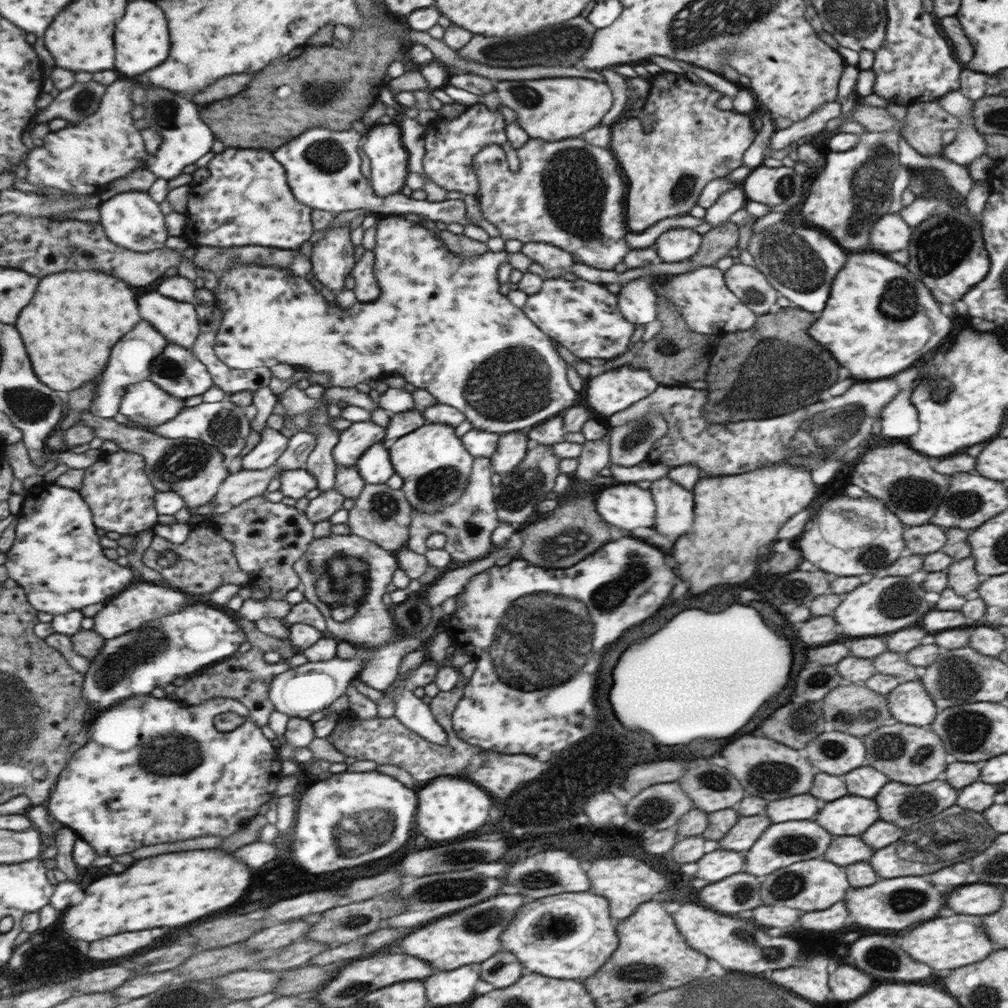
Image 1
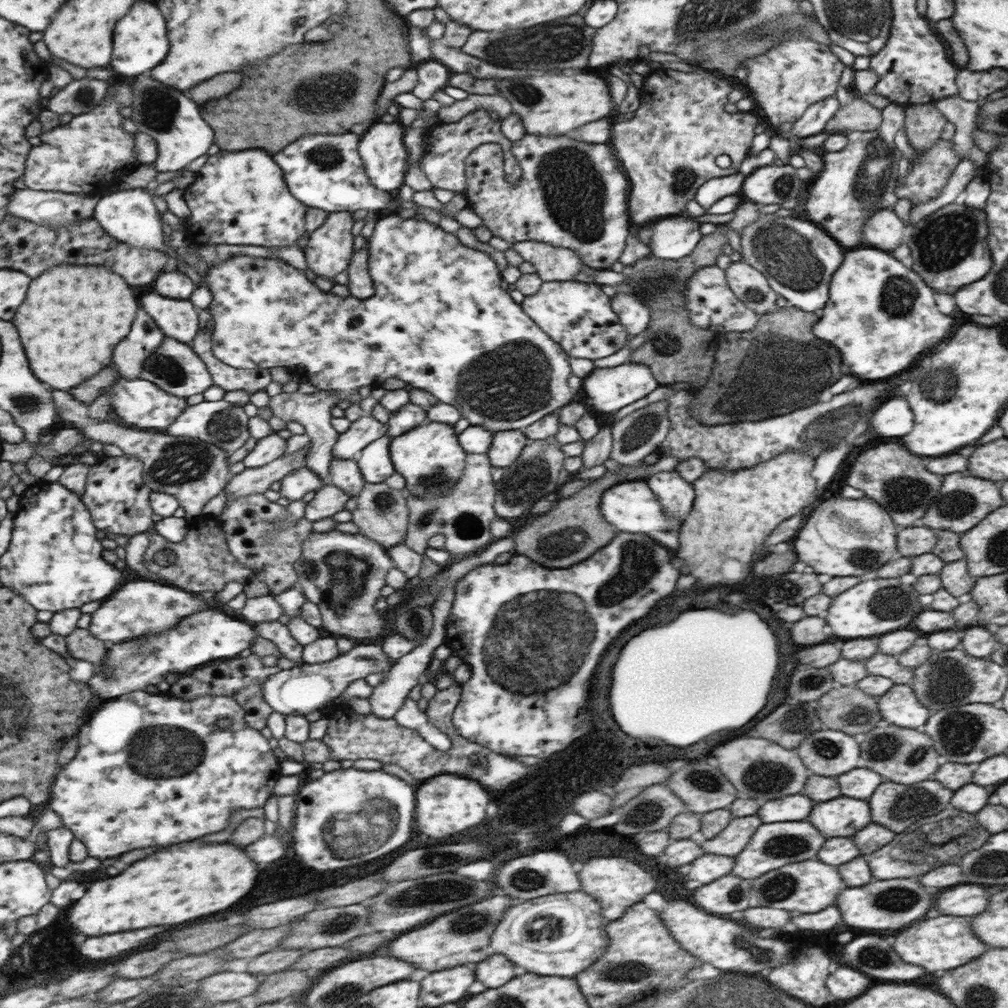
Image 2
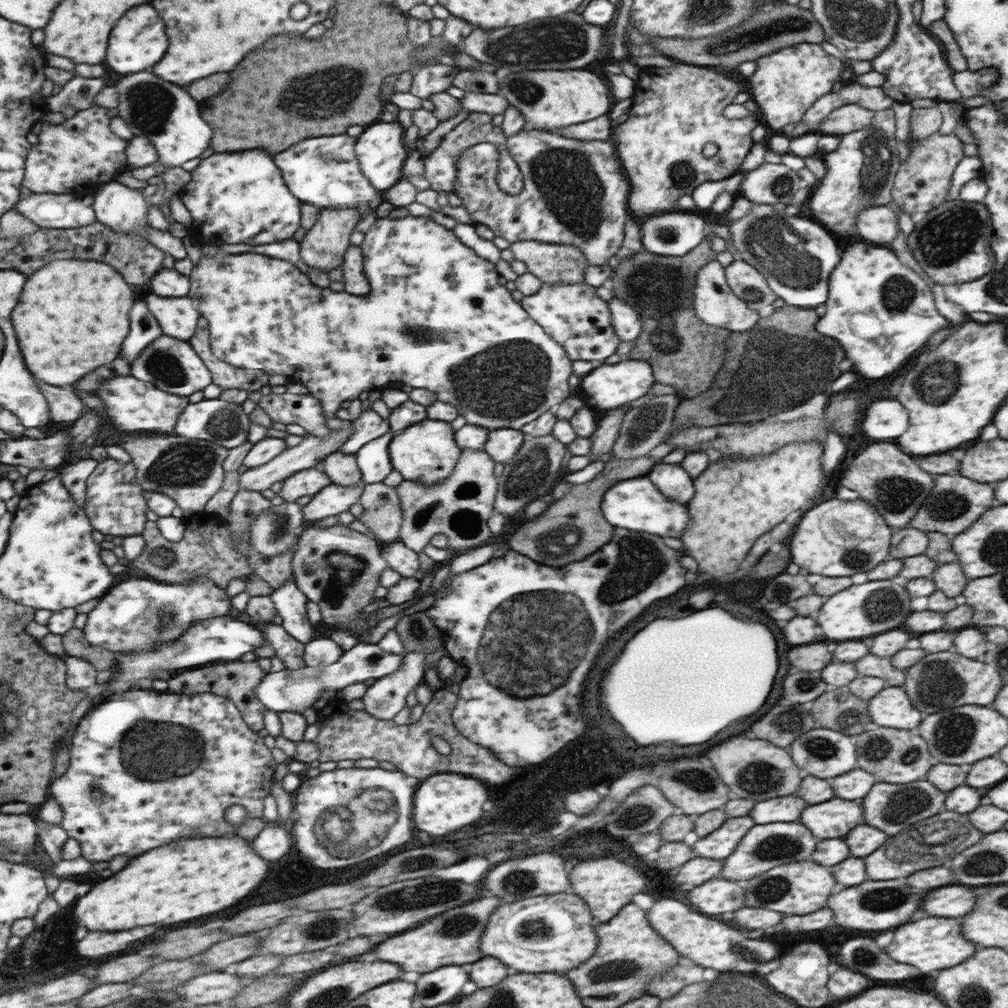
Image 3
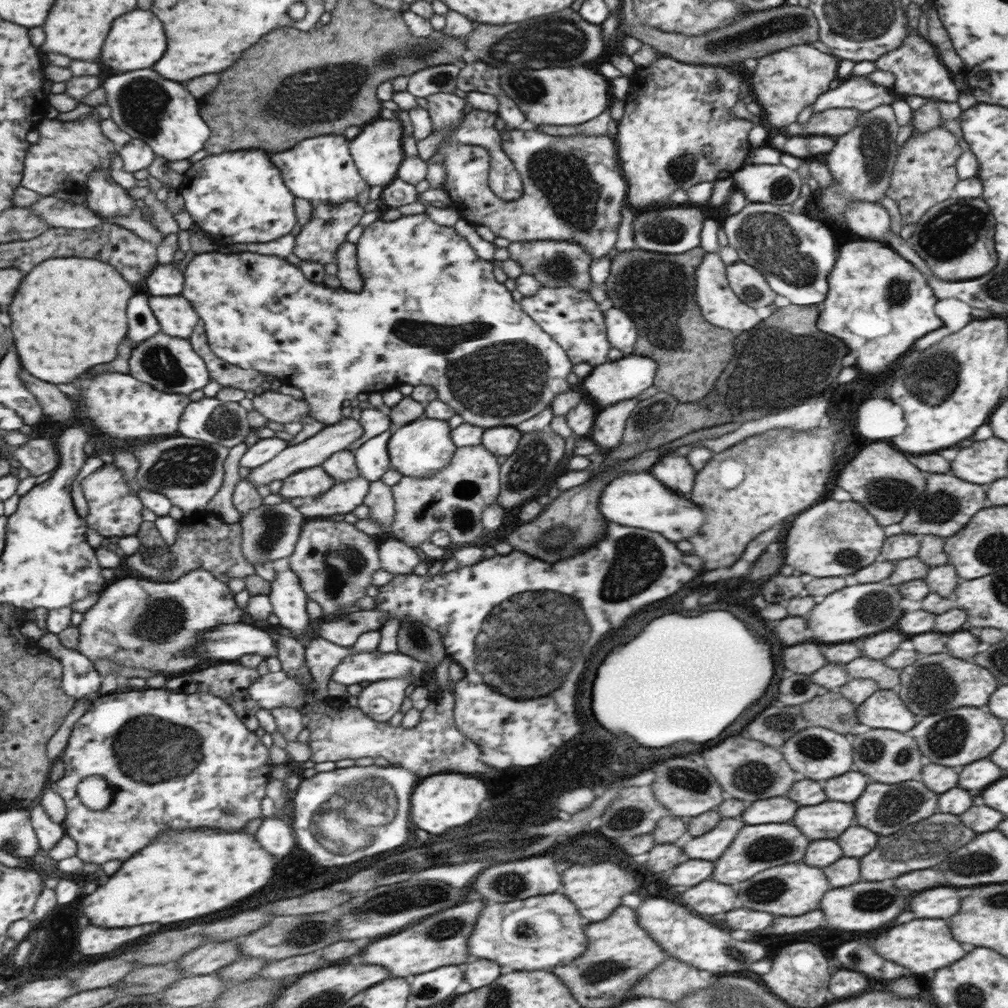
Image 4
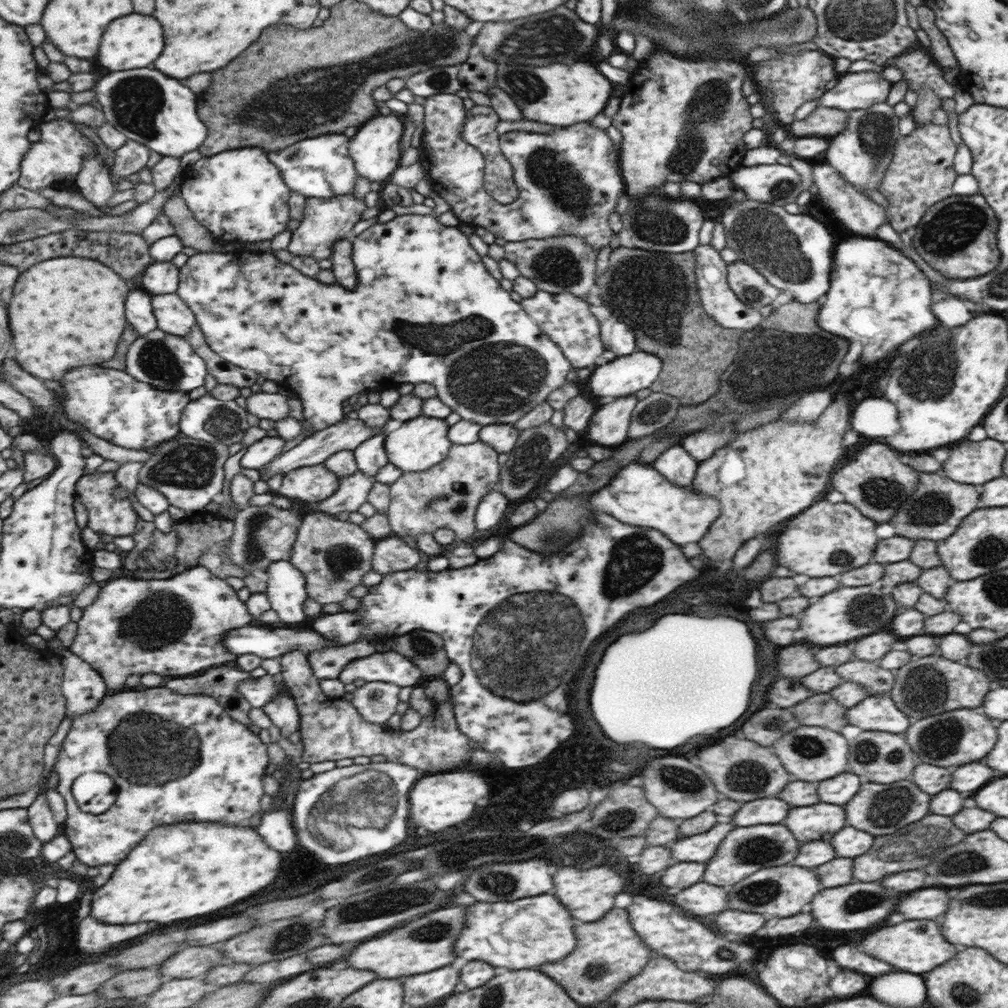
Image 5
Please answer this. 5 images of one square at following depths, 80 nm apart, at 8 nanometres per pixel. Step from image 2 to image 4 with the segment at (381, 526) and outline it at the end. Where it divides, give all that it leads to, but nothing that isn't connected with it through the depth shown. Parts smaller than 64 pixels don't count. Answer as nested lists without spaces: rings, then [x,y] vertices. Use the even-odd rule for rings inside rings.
[[[382,480],[372,482],[363,504],[371,508],[371,517],[369,518],[383,526],[384,534],[379,538],[381,540],[395,538],[393,531],[398,508],[395,503],[393,487]]]

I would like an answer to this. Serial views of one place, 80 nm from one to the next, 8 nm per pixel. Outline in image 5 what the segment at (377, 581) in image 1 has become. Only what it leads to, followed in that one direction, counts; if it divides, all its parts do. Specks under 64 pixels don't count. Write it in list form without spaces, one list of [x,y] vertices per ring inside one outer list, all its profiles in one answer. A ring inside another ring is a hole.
[[[315,512],[303,518],[289,561],[306,574],[309,596],[316,602],[323,605],[347,600],[351,588],[361,586],[363,576],[374,570],[378,540],[361,525],[337,520],[332,514]]]

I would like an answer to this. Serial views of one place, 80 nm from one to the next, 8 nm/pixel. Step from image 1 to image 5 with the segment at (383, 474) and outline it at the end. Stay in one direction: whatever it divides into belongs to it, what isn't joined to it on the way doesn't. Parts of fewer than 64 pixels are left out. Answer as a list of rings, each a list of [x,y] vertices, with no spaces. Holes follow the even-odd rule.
[[[383,432],[377,436],[363,441],[355,450],[358,462],[358,470],[365,472],[369,476],[376,474],[390,463],[385,443],[388,434]]]

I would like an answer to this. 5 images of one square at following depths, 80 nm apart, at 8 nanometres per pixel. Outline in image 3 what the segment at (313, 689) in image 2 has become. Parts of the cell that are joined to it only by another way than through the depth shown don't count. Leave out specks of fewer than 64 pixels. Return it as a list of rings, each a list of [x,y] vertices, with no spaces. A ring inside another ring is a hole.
[[[359,643],[353,649],[344,651],[344,655],[329,666],[305,666],[299,670],[284,668],[277,672],[267,673],[258,684],[255,692],[258,699],[275,712],[302,713],[308,708],[320,705],[329,696],[347,688],[351,684],[365,682],[369,678],[380,679],[397,672],[404,663],[406,655],[385,651],[380,644]]]

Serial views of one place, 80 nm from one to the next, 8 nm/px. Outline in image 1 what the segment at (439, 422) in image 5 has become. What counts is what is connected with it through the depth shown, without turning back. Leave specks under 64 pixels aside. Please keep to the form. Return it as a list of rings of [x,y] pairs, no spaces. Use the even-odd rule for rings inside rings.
[[[439,423],[423,425],[389,446],[394,469],[404,480],[402,490],[417,512],[443,510],[459,502],[459,496],[465,492],[474,456],[462,445],[461,438],[453,434],[453,429]]]

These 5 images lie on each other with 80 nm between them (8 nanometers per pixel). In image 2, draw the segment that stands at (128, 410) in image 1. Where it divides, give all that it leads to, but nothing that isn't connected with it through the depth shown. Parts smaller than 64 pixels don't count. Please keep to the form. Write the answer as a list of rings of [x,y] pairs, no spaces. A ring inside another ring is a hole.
[[[121,380],[113,384],[110,390],[111,402],[115,414],[120,416],[119,422],[135,429],[155,430],[165,432],[188,407],[188,398],[169,394],[162,387],[150,380]]]

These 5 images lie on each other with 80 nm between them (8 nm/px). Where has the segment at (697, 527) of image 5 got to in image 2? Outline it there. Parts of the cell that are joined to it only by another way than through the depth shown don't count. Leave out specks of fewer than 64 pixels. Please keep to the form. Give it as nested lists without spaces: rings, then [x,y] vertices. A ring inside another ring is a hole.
[[[644,479],[625,480],[617,483],[617,486],[609,488],[603,492],[601,496],[601,504],[599,504],[601,516],[605,523],[615,526],[621,532],[671,532],[677,530],[677,522],[669,520],[663,510],[657,504],[655,494],[649,490],[649,486]]]

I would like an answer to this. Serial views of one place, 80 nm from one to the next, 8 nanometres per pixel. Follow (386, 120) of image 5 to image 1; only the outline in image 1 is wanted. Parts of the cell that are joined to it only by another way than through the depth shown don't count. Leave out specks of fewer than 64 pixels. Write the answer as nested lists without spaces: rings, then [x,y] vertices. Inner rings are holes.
[[[392,123],[372,126],[362,148],[370,161],[370,181],[376,193],[380,197],[400,193],[410,167],[401,128]]]

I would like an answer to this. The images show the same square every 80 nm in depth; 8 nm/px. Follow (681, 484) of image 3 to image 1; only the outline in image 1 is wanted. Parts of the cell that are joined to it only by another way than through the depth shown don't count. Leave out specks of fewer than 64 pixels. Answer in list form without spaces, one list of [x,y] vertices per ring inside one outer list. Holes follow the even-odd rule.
[[[667,475],[650,484],[649,490],[655,494],[655,502],[659,502],[659,526],[655,526],[655,532],[675,538],[685,534],[693,520],[693,494],[671,482]]]

